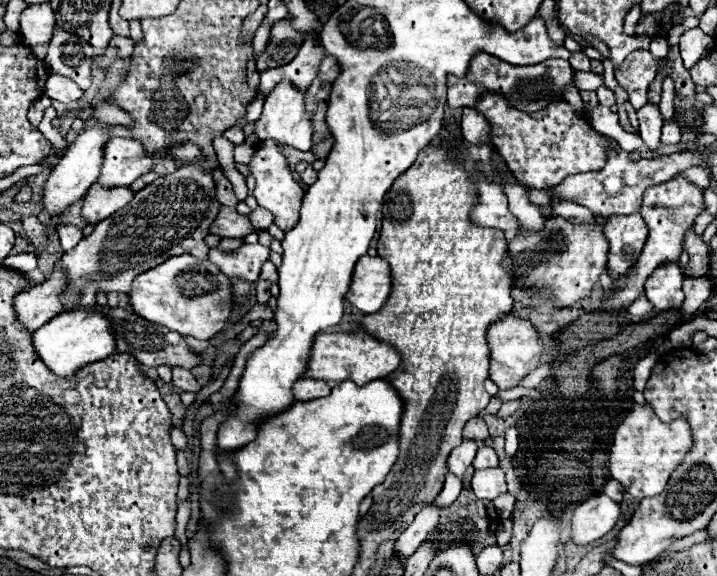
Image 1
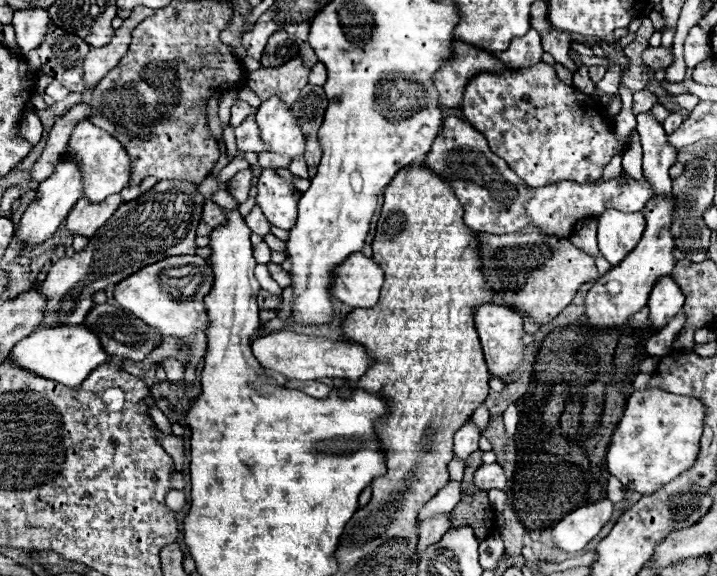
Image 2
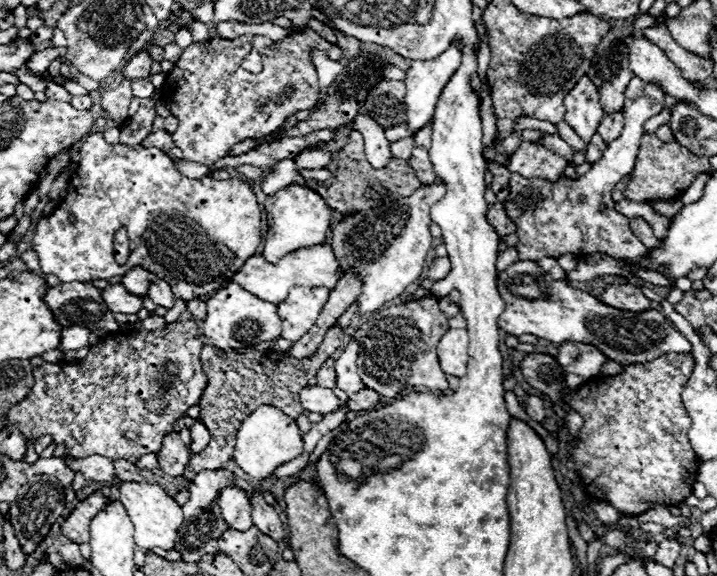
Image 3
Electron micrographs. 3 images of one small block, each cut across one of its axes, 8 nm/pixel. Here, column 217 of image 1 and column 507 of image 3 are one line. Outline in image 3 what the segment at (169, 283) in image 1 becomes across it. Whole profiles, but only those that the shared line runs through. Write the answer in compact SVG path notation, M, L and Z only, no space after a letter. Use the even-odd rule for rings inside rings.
M518 260L504 272L498 272L498 292L506 304L506 312L498 318L498 328L512 336L534 334L556 344L590 342L596 344L606 358L624 366L648 362L666 352L686 354L692 350L690 342L658 310L622 312L618 308L610 308L562 280L552 280L550 274L546 274L534 260Z

